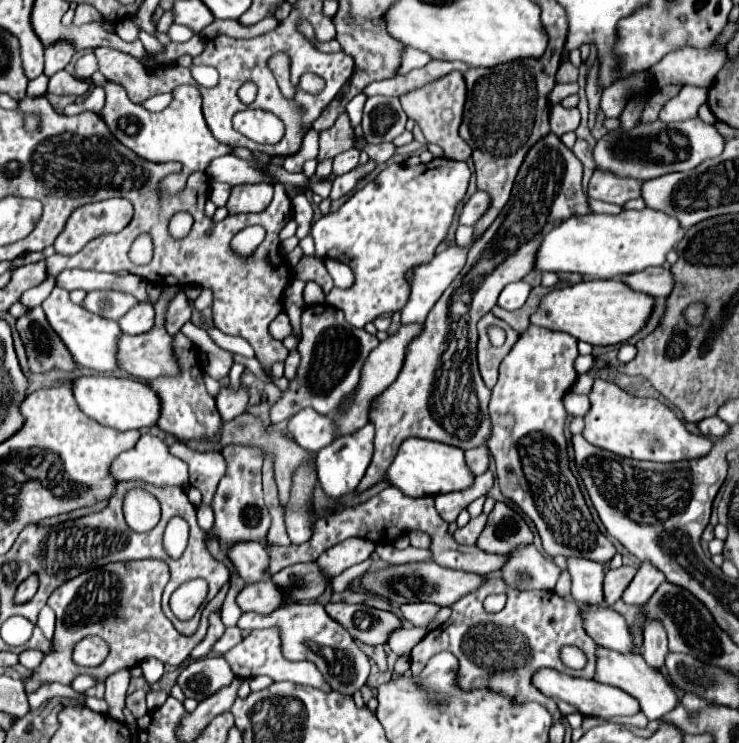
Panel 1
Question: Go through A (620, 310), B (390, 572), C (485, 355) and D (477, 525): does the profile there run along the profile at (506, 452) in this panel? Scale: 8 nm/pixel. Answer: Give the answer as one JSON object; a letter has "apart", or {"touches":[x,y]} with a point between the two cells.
{"A":{"touches":[555,330]},"B":"apart","C":{"touches":[502,360]},"D":"apart"}

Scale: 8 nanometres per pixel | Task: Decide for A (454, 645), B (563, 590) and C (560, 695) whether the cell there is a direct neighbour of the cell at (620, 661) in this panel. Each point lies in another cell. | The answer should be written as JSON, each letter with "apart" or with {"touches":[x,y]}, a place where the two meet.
{"A":{"touches":[595,661]},"B":"apart","C":{"touches":[620,689]}}

